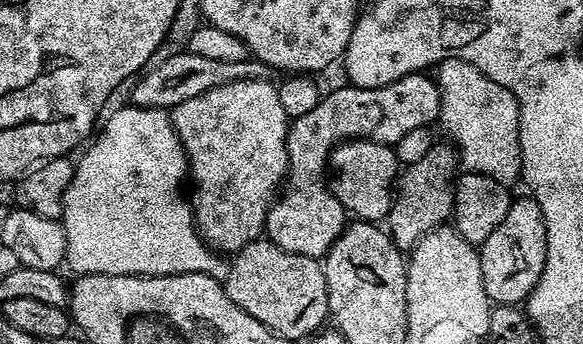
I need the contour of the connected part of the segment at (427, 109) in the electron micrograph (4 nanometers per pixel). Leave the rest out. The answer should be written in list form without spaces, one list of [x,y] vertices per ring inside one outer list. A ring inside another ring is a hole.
[[[424,72],[377,88],[343,87],[334,89],[329,96],[321,95],[314,110],[292,120],[288,126],[288,175],[268,209],[264,232],[267,239],[282,246],[282,250],[290,250],[290,254],[322,258],[345,230],[344,203],[326,183],[328,158],[337,146],[345,140],[373,140],[395,146],[410,130],[427,128],[440,115],[440,87]]]

